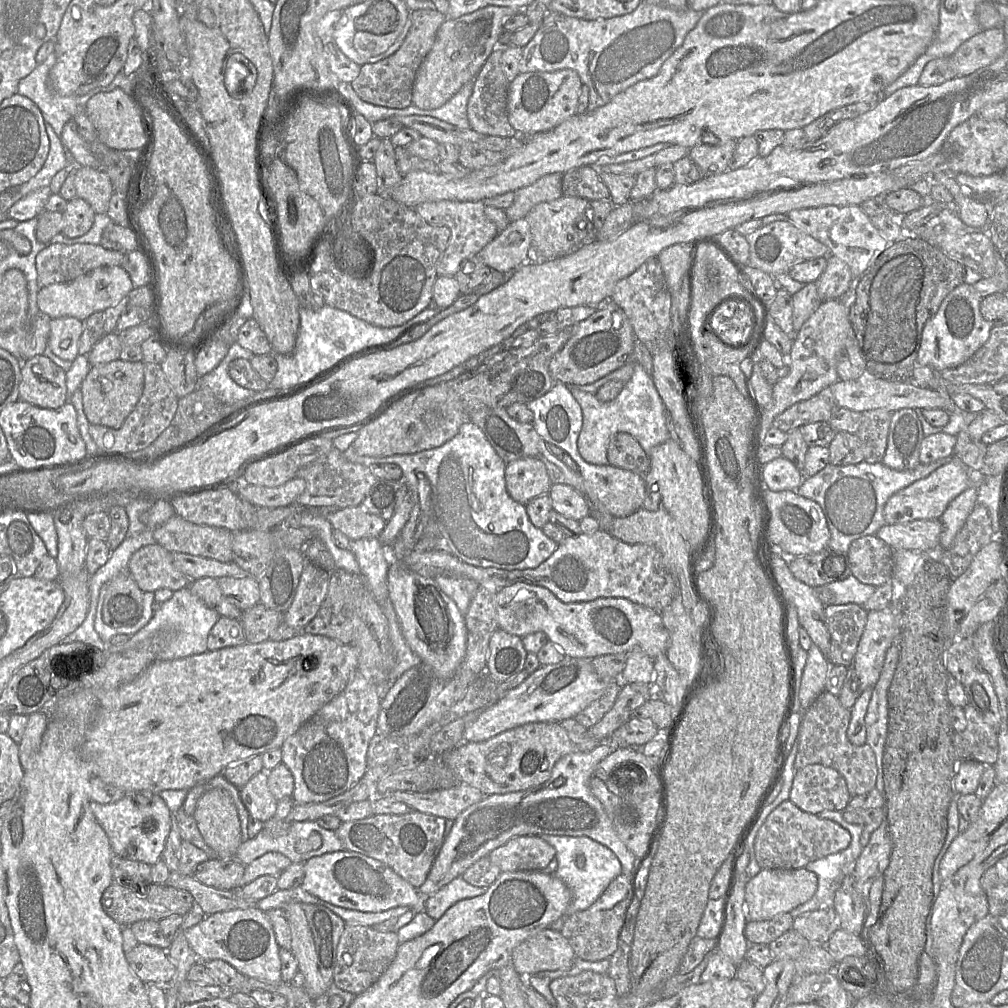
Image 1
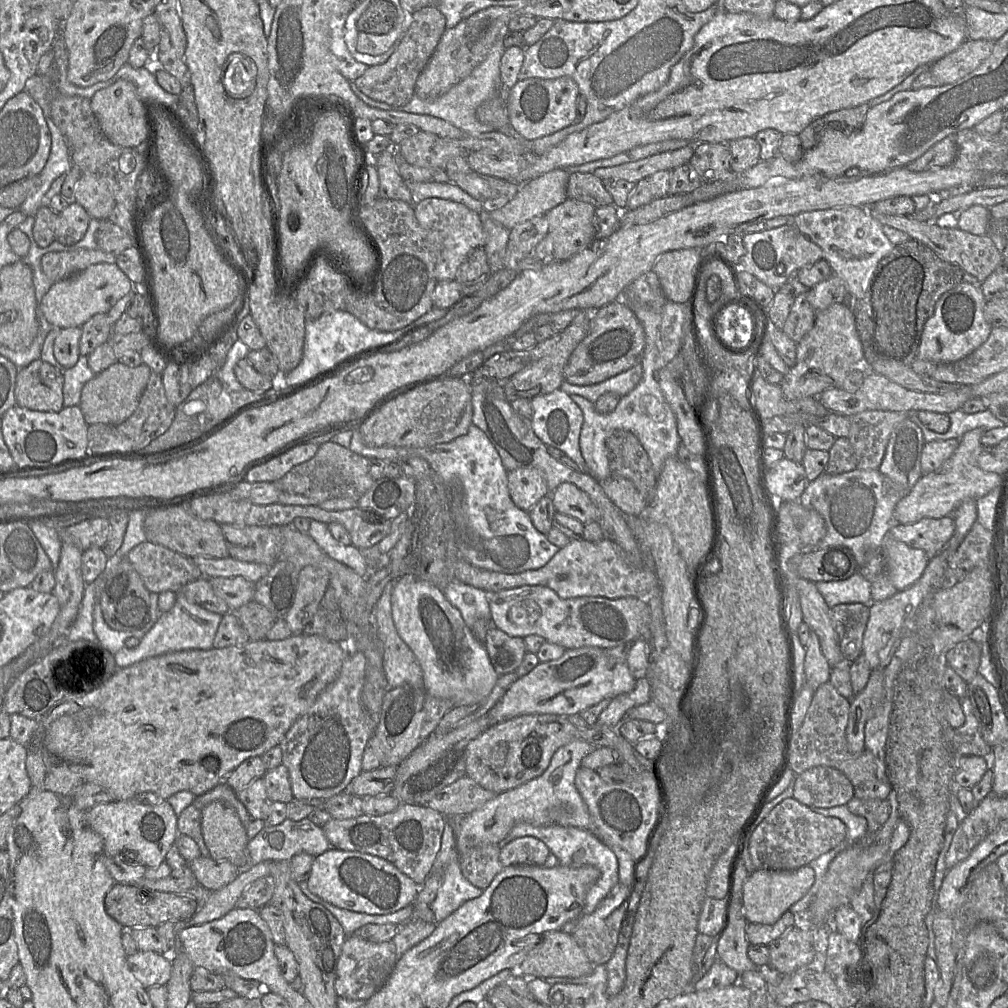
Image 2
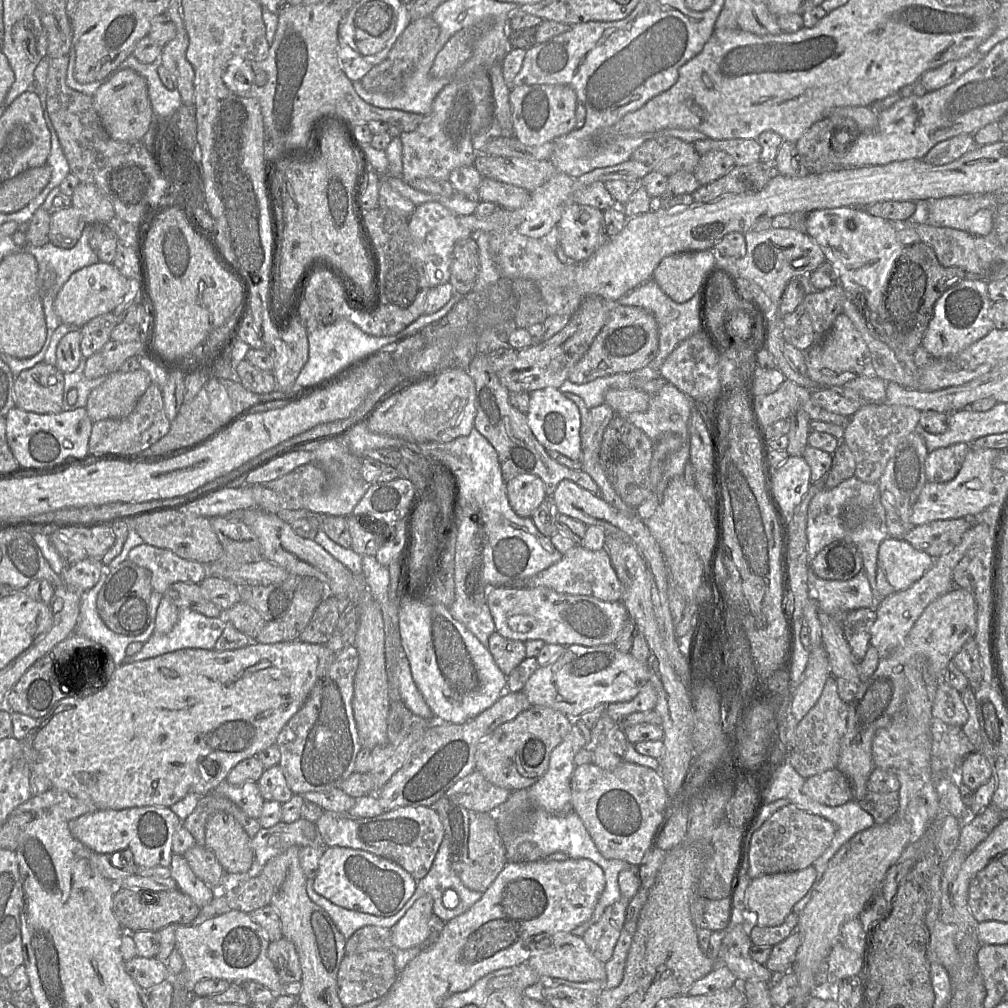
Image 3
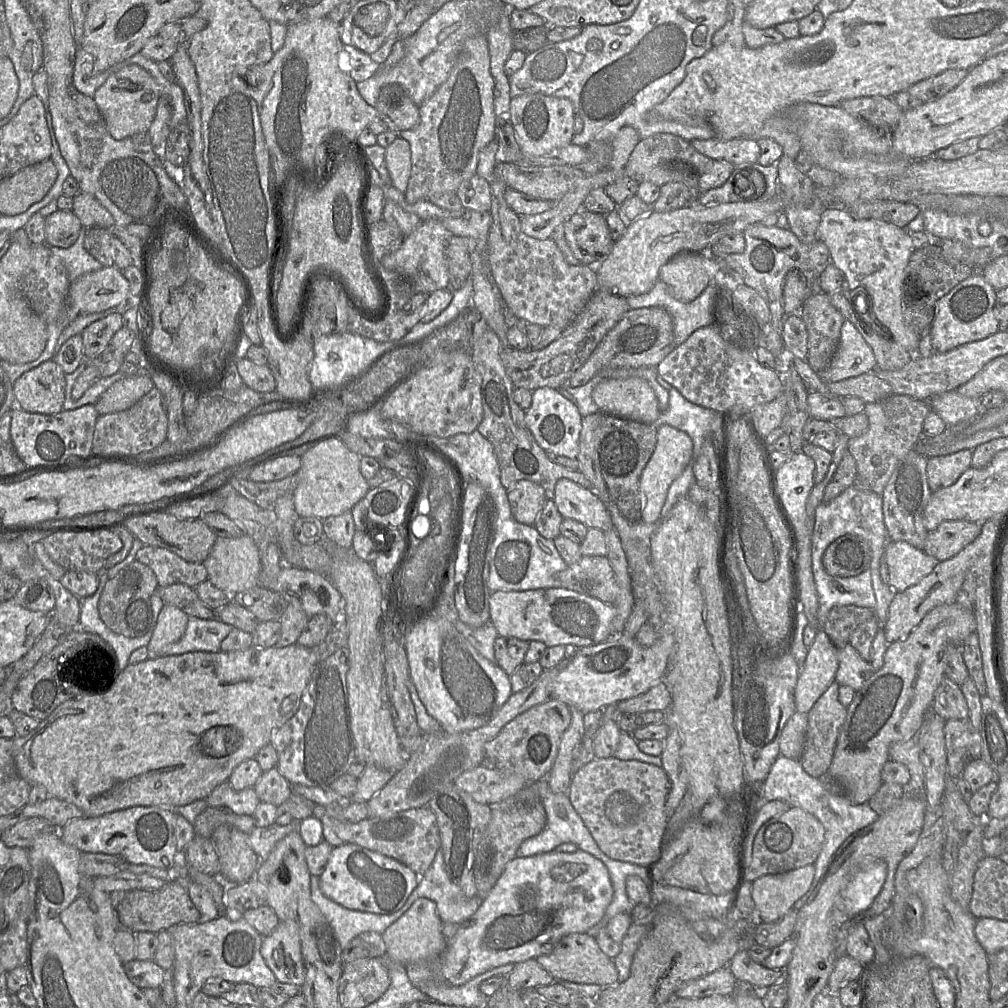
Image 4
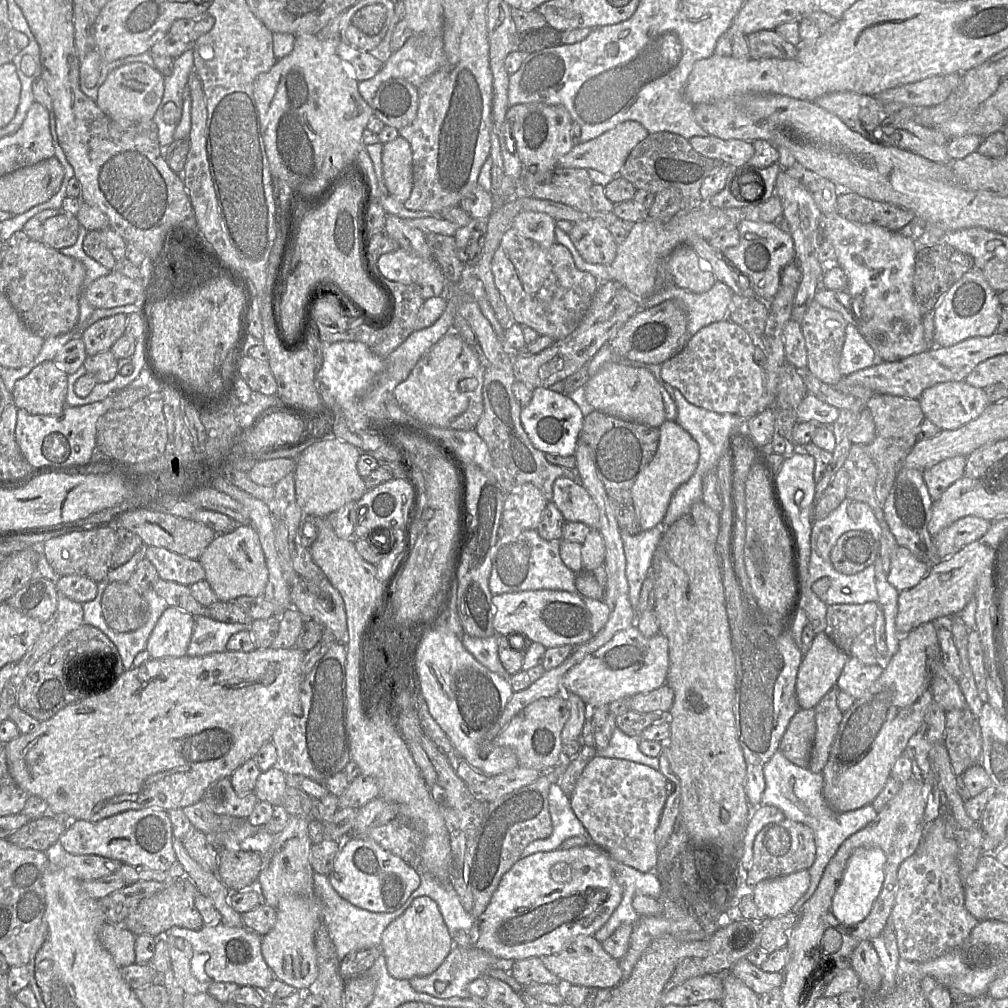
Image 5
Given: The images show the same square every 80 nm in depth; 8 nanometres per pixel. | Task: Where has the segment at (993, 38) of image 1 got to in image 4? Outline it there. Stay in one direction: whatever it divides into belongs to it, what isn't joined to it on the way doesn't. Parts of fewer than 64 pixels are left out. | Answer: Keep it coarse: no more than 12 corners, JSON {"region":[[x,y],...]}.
{"region":[[950,69],[906,91],[923,103],[953,90],[969,70]]}

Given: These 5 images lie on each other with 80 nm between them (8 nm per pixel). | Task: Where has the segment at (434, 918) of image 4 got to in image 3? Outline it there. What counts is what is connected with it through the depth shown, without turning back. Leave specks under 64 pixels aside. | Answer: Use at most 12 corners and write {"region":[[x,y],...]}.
{"region":[[424,895],[391,927],[393,947],[429,942],[433,898]]}

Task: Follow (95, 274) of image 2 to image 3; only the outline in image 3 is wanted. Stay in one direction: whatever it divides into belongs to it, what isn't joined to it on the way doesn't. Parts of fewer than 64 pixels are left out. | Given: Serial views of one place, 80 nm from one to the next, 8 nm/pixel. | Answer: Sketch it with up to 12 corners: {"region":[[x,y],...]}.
{"region":[[112,263],[74,272],[55,296],[63,324],[112,312],[129,279]]}

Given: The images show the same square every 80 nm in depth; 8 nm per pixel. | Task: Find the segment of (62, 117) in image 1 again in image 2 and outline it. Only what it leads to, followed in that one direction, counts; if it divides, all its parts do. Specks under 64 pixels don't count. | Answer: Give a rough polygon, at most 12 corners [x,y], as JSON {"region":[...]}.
{"region":[[57,73],[34,74],[23,91],[51,119],[50,102],[56,93],[91,99],[109,87],[111,78],[89,87],[75,86]]}

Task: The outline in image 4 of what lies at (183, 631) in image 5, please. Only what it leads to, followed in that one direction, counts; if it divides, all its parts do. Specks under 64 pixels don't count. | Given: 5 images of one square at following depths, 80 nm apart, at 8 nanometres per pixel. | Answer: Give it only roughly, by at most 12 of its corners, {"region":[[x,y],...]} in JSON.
{"region":[[164,604],[146,646],[148,658],[185,633],[188,615]]}

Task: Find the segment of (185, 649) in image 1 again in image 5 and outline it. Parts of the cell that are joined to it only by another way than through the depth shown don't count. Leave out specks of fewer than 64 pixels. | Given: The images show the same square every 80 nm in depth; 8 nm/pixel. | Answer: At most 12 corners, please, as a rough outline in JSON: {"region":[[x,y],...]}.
{"region":[[196,616],[186,655],[226,651],[249,625]]}

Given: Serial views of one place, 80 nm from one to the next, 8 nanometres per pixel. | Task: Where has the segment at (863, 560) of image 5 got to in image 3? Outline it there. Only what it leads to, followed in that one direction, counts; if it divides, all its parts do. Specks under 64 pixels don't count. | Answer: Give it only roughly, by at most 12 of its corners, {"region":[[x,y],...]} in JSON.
{"region":[[837,539],[809,568],[822,579],[846,581],[863,569],[853,542]]}

